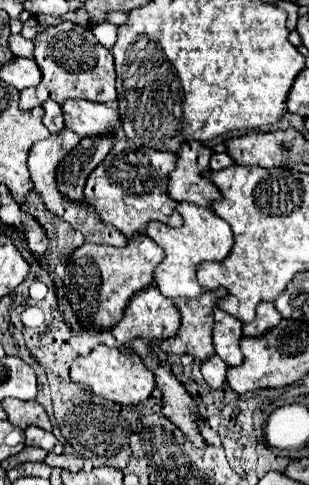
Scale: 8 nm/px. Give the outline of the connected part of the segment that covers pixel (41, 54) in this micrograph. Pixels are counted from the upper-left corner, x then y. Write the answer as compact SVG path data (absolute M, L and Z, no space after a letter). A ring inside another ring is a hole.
M61 22L57 26L49 26L45 32L33 38L33 60L41 68L41 82L33 88L21 90L19 108L31 110L41 106L47 98L55 100L57 104L65 102L67 98L83 98L93 102L113 102L115 96L115 68L113 68L113 54L103 48L91 30L73 24Z

